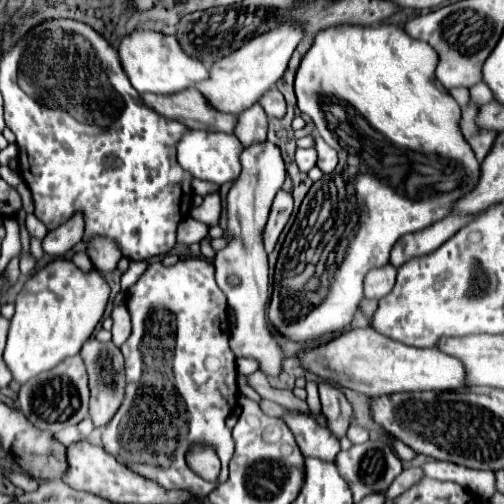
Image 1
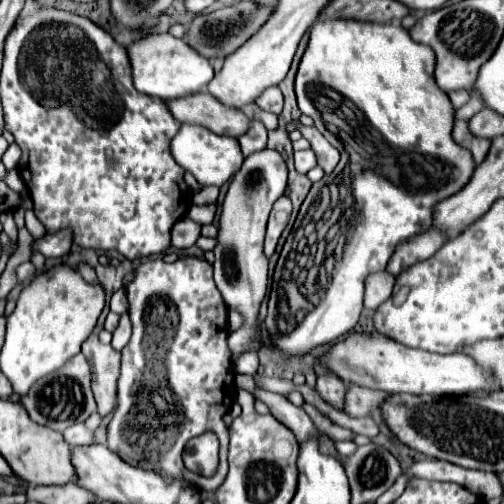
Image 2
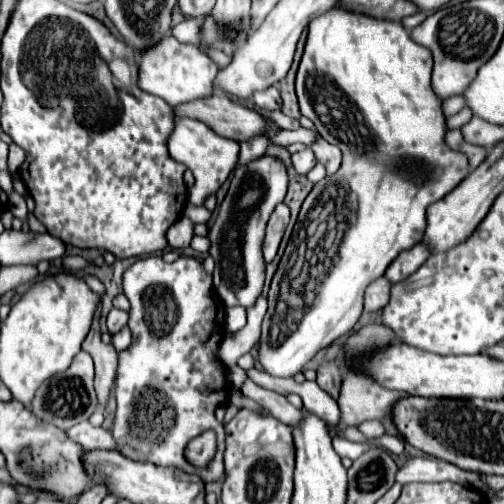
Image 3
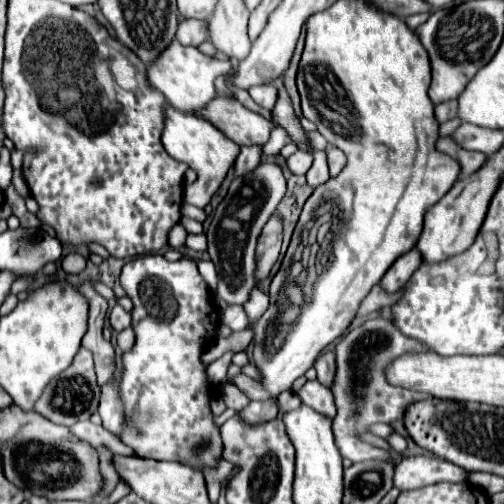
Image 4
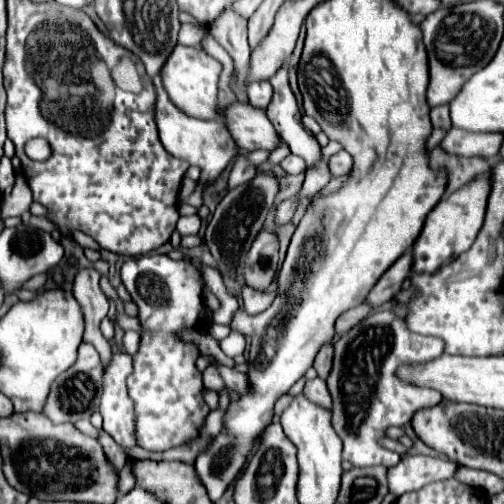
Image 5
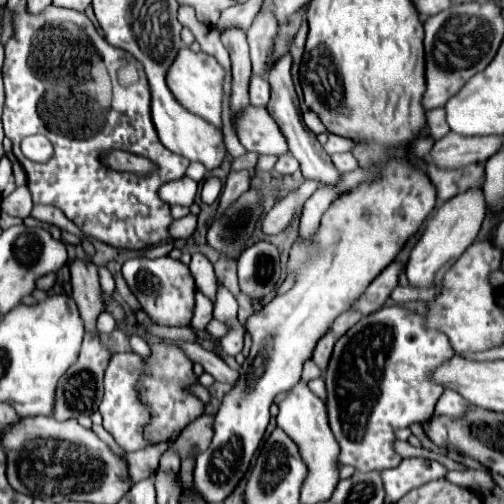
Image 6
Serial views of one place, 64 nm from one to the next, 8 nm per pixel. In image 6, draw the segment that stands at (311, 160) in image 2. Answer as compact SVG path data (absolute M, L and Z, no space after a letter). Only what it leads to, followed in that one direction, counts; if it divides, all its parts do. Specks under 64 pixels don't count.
M290 154L280 156L280 160L278 160L276 166L274 166L274 170L280 172L280 174L294 174L298 168L300 168L298 160L296 160L294 156L290 156Z

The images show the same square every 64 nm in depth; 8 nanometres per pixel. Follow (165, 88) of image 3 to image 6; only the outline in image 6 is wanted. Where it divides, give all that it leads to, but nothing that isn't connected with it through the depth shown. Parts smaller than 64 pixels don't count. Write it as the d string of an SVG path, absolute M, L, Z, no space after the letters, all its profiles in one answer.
M182 48L176 54L176 60L166 72L166 84L174 92L174 98L192 114L202 116L204 120L222 126L220 112L222 112L222 82L224 82L224 68L216 62L214 56L204 52L192 52L190 48Z

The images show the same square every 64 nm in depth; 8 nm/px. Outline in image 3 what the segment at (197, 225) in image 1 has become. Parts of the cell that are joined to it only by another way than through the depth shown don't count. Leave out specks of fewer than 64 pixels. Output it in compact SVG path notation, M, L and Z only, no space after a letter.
M182 216L170 230L168 230L168 244L176 250L188 248L194 238L194 222L190 222L186 216Z

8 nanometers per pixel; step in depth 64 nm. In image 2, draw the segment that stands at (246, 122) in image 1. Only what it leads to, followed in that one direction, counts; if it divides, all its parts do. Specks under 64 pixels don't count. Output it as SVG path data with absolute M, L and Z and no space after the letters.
M252 116L252 128L244 136L238 138L240 146L242 146L242 154L248 156L252 152L262 150L266 146L266 132L268 132L266 126L256 116Z

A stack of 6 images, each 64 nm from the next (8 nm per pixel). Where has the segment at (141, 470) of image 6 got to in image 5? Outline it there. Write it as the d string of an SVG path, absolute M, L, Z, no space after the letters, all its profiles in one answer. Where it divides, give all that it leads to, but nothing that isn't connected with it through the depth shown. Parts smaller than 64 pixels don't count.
M124 466L119 473L118 488L121 494L126 494L134 488L134 476L130 474L128 466Z

